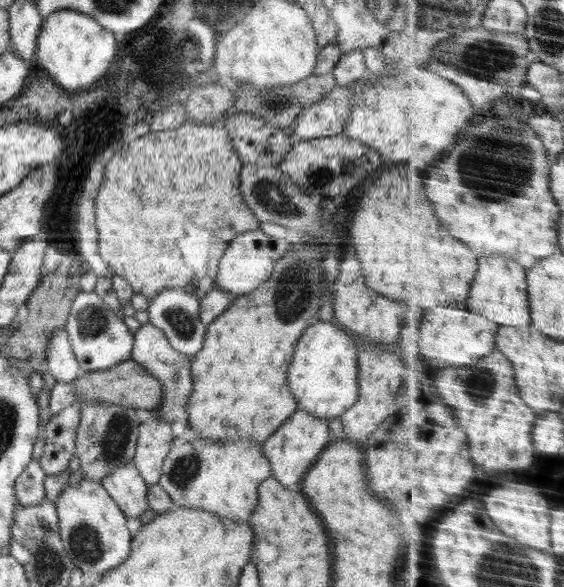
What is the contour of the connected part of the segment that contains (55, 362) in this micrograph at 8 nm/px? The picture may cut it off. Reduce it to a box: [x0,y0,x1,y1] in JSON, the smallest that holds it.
[46,329,80,383]

